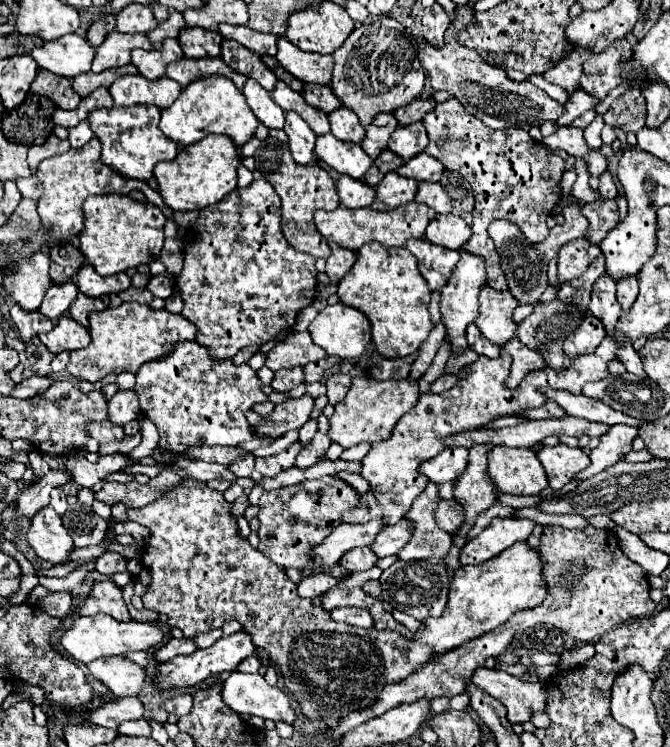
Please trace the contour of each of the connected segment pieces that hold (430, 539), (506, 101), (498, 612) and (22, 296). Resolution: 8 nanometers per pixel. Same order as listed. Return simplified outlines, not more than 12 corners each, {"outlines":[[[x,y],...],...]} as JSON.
{"outlines":[[[427,483],[405,515],[415,533],[399,559],[445,559],[451,535],[437,527],[439,487]],[[457,5],[445,45],[419,41],[435,91],[491,129],[557,121],[563,105],[457,43]],[[185,479],[129,509],[145,609],[239,621],[311,721],[545,599],[515,543],[451,579],[415,639],[333,621]],[[37,253],[9,267],[7,295],[35,311],[53,285],[49,255]]]}

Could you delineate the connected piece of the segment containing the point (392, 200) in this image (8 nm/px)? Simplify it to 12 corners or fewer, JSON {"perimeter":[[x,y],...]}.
{"perimeter":[[391,171],[375,187],[371,209],[411,203],[417,179]]}

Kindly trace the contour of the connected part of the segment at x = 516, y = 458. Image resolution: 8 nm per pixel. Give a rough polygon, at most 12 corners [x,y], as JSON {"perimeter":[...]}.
{"perimeter":[[495,447],[489,475],[501,493],[537,495],[547,475],[533,449]]}

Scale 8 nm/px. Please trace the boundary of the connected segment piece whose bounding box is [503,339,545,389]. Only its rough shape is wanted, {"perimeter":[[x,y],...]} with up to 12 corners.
{"perimeter":[[519,339],[505,347],[511,353],[509,387],[533,369],[545,367],[537,351],[525,347]]}

